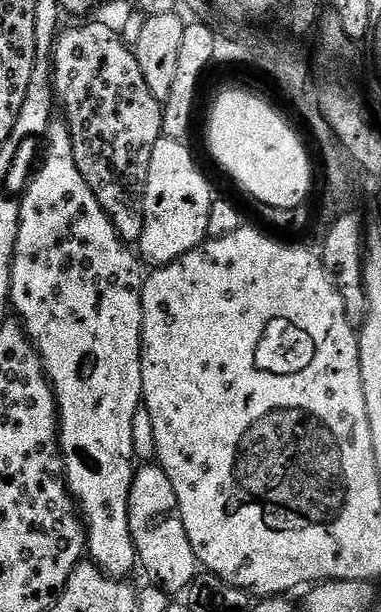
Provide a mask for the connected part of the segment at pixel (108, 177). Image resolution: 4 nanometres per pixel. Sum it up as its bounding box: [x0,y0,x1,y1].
[52,22,160,244]

